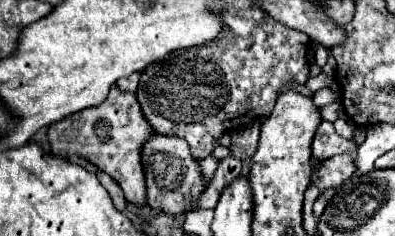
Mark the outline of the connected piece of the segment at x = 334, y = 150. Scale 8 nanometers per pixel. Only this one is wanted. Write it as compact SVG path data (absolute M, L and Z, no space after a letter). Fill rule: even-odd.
M323 120L315 132L315 138L313 138L313 158L317 158L317 160L322 163L340 154L350 154L355 164L357 146L353 144L353 140L341 138L341 136L335 132L333 124Z

